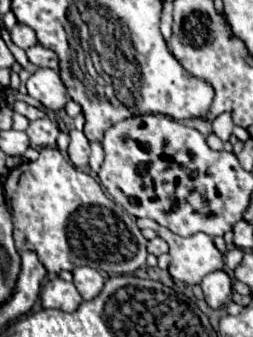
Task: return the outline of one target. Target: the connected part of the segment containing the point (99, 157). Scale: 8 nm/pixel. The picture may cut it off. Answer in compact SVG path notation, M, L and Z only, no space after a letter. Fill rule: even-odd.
M90 142L90 148L92 148L92 154L90 154L90 168L94 172L100 170L100 164L104 160L104 152L102 152L102 146L98 142Z

